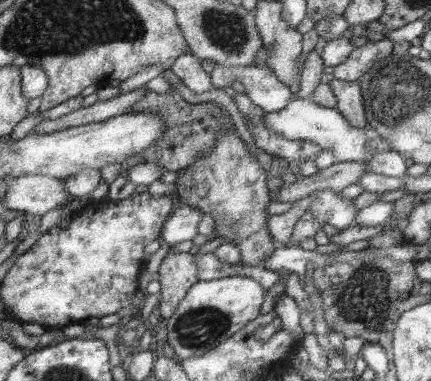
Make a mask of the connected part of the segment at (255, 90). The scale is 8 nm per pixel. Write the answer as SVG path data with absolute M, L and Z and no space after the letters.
M216 64L209 74L215 88L225 89L232 82L241 82L247 96L265 113L284 110L294 98L289 86L283 84L266 65L233 67Z

